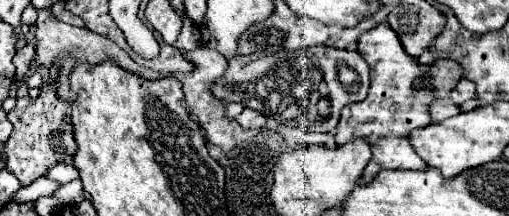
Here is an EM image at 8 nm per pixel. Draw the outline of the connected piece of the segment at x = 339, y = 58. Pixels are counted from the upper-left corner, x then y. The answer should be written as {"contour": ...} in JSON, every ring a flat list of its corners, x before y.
{"contour":[[335,48,335,50,329,50,329,52,315,52,315,58,319,60,319,68,323,72,323,88,321,92,311,92,309,94,309,118,313,122,315,118,315,124,317,122,323,122,323,118,327,120,329,124,329,118,333,116,333,128,329,130,335,130,337,122,339,122,339,112,345,104,353,104,353,102,359,102,367,96,367,90,369,90,369,66,367,62,357,54,357,52,349,52,349,50,343,50,343,48]]}

